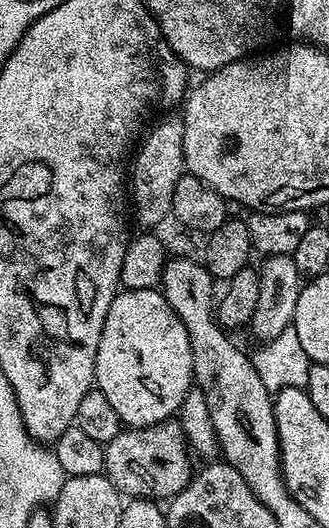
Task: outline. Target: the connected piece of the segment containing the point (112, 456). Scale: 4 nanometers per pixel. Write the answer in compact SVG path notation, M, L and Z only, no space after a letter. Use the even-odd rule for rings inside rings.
M168 419L144 429L127 427L106 442L103 454L105 476L119 488L124 498L170 499L190 483L193 468L191 457L187 454L187 437L177 422Z

